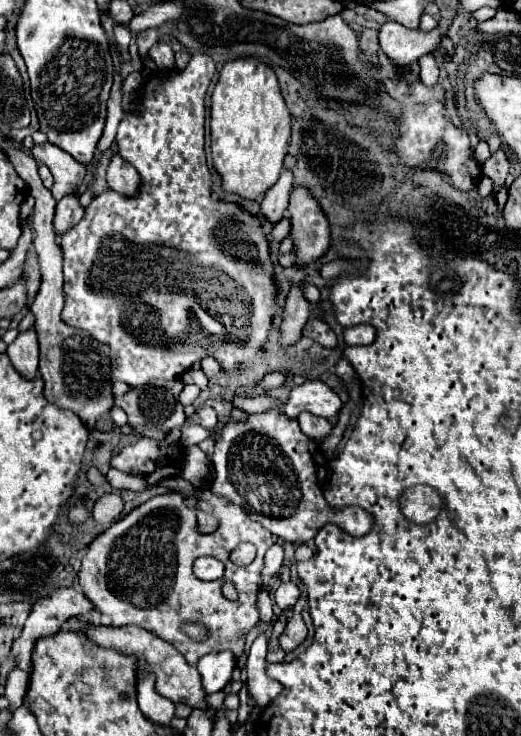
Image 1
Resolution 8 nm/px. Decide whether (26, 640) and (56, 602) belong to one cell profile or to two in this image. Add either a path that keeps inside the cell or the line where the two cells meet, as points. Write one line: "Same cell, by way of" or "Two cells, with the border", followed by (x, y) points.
Same cell, by way of (40, 620)

